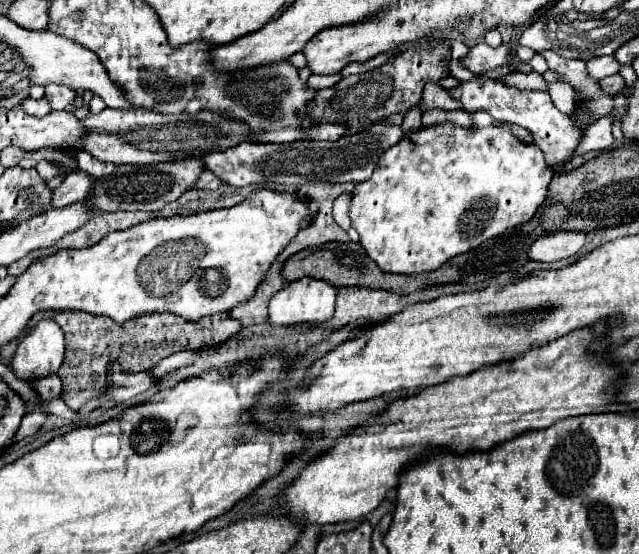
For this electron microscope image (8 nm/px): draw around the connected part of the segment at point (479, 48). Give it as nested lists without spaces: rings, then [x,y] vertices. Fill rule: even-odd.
[[[478,42],[474,48],[470,48],[470,52],[462,58],[462,66],[468,68],[474,74],[482,74],[486,70],[510,64],[510,54],[508,54],[510,46],[504,44],[502,48],[490,48],[486,42]]]

